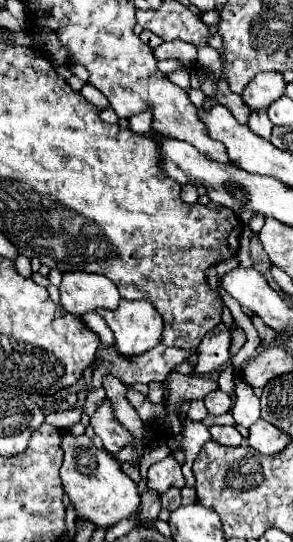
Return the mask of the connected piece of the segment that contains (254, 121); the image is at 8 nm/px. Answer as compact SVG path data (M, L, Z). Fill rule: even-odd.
M255 111L255 113L251 113L247 125L251 127L251 131L253 131L255 135L261 135L261 137L265 137L265 139L269 139L269 135L271 135L271 131L273 131L273 123L271 123L271 119L267 117L265 111Z

